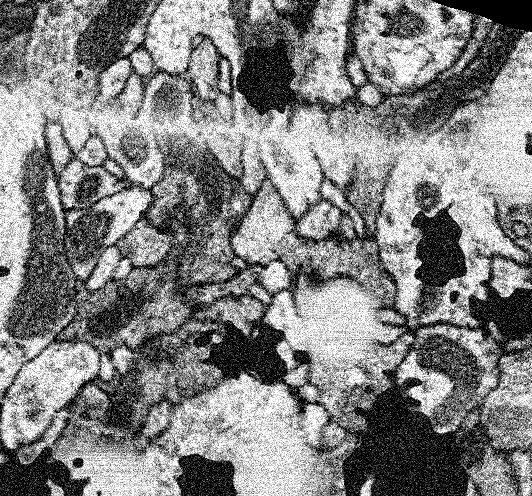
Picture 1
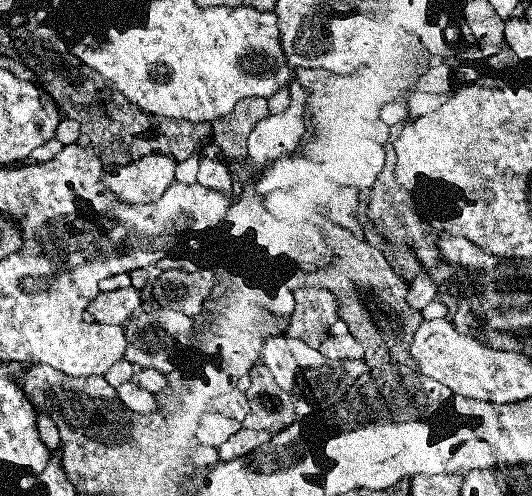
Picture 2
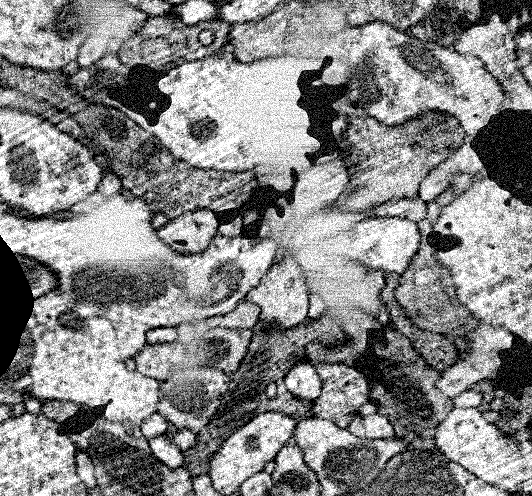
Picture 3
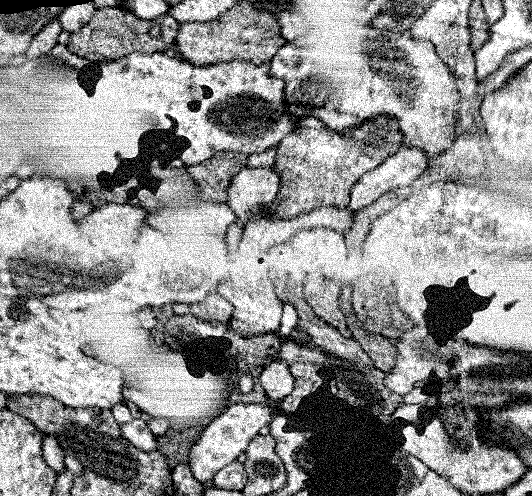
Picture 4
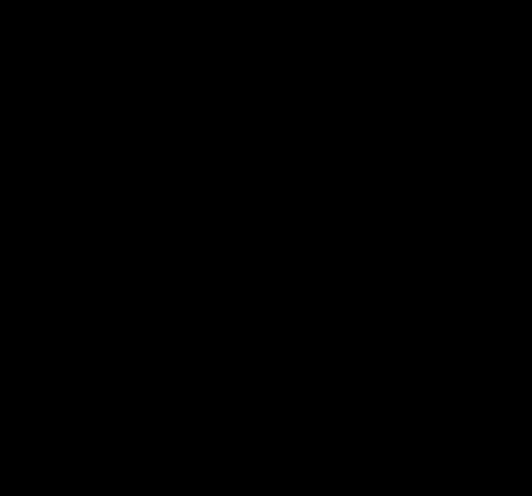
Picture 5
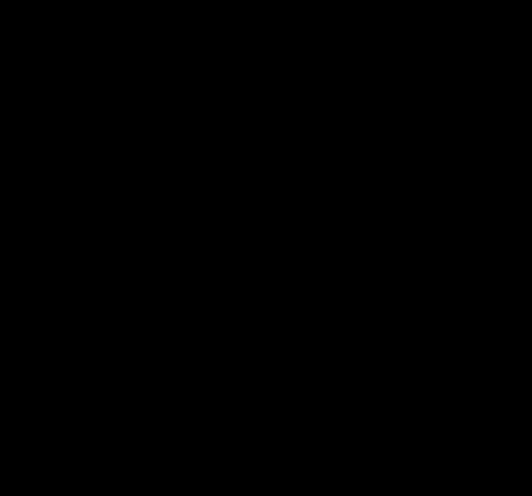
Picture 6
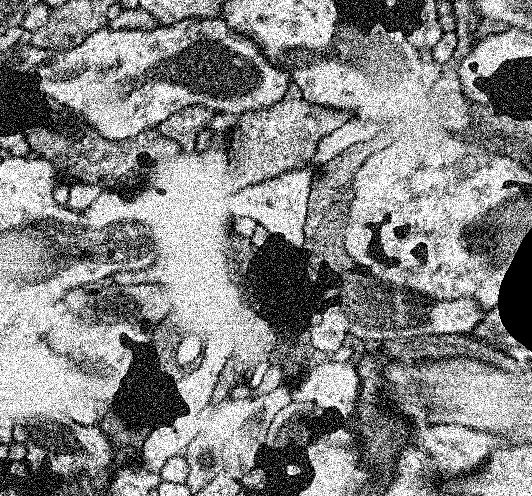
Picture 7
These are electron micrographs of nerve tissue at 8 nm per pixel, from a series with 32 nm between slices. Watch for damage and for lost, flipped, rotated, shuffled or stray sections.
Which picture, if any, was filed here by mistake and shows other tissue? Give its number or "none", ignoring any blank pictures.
none

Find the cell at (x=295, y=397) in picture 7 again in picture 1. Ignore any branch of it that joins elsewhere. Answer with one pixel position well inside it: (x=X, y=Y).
(x=43, y=386)

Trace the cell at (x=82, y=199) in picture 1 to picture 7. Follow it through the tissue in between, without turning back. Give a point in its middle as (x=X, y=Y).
(x=205, y=453)

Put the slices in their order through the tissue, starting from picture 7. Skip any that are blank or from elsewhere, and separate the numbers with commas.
7, 4, 3, 2, 1

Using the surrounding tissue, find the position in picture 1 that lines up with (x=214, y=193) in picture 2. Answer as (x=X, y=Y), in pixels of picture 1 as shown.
(x=308, y=214)

